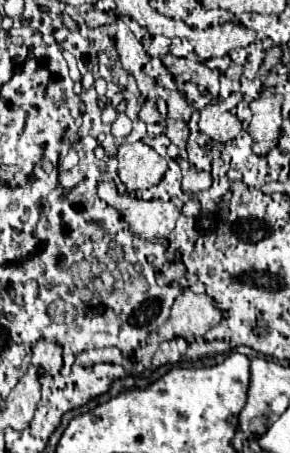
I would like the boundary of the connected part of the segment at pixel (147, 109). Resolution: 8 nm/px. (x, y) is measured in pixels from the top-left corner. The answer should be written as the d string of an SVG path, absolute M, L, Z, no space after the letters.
M145 97L139 112L139 118L147 124L155 124L161 121L159 112L155 105L155 97Z

